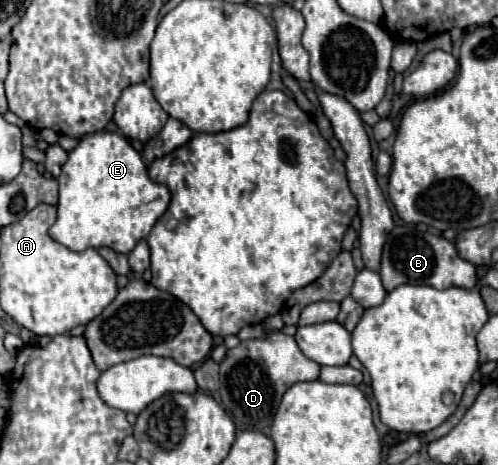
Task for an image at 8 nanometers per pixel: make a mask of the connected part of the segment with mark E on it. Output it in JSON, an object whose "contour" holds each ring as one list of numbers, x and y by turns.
{"contour":[[102,130,82,136,76,148,68,152,58,184,58,220,50,228,50,236,76,252,108,246,128,254,138,240,150,234,154,222,170,204,170,190,150,180,142,156,126,136,116,132]]}

